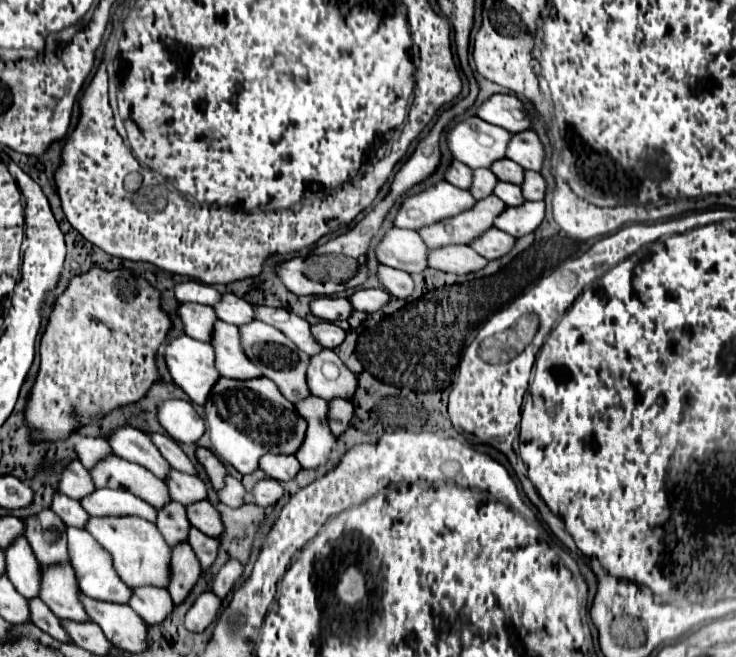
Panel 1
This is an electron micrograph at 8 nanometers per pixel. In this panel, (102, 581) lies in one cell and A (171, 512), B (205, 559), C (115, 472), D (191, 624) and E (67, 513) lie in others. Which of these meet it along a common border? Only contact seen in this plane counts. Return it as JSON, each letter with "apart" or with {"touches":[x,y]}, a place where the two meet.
{"A":"apart","B":"apart","C":"apart","D":"apart","E":{"touches":[75,526]}}

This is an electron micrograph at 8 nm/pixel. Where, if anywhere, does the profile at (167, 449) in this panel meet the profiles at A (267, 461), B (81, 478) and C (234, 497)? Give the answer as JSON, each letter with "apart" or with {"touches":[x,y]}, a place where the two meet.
{"A":"apart","B":"apart","C":"apart"}

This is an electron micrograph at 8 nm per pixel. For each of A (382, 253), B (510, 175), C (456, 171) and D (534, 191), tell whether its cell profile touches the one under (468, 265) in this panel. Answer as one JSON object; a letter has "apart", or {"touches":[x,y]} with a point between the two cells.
{"A":{"touches":[426,257]},"B":"apart","C":"apart","D":"apart"}

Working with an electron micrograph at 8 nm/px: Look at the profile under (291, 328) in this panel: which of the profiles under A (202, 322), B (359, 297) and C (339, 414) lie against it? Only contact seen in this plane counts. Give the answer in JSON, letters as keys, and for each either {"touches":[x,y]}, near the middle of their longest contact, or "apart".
{"A":"apart","B":"apart","C":"apart"}

